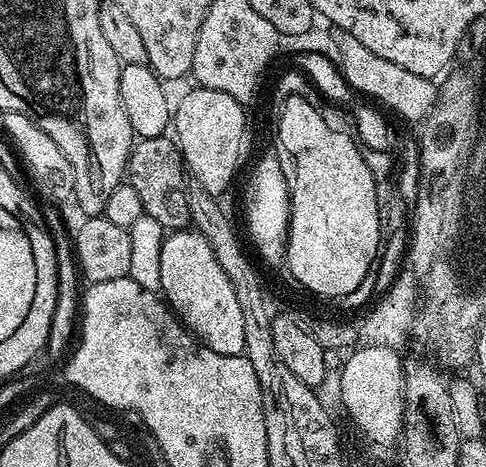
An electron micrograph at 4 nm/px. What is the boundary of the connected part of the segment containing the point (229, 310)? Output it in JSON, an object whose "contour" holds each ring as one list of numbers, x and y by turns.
{"contour":[[173,231,166,236,162,243,161,254,159,255,159,279,161,287,160,296,167,302,170,310,175,314,178,321,211,351,219,351,219,355,231,355,232,357,240,357,245,351,245,331,243,329,243,307,239,307,239,295,235,295,235,287,231,283,231,279,227,279,227,271,223,271,223,267,219,267,219,259,215,257,215,251,211,247,211,243,196,231]]}

